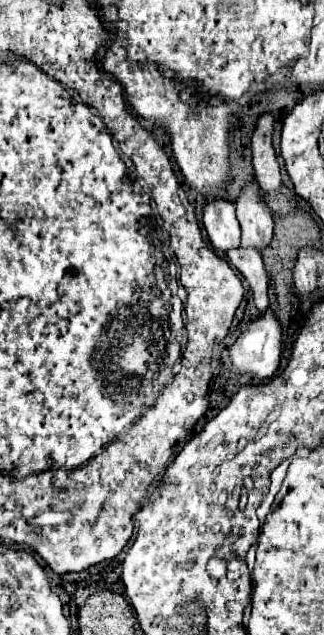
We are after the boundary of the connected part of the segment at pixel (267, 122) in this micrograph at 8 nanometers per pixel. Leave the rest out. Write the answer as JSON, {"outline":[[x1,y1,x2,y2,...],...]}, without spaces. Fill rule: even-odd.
{"outline":[[267,113,259,119,255,133,251,137,255,181,263,195,275,195,281,189,281,171,271,145,271,135,273,135,273,117]]}

